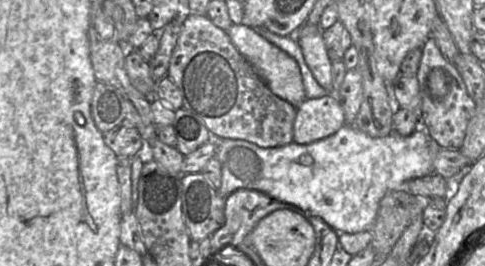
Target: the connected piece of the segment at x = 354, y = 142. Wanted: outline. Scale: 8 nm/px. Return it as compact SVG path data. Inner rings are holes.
M344 125L333 135L310 144L292 142L270 148L239 139L212 139L216 140L216 158L221 163L222 180L217 191L222 197L238 189L257 190L321 218L338 233L349 234L371 230L379 203L388 191L401 190L409 180L434 173L434 158L440 149L422 126L409 136L393 131L385 137L374 138L354 126Z

